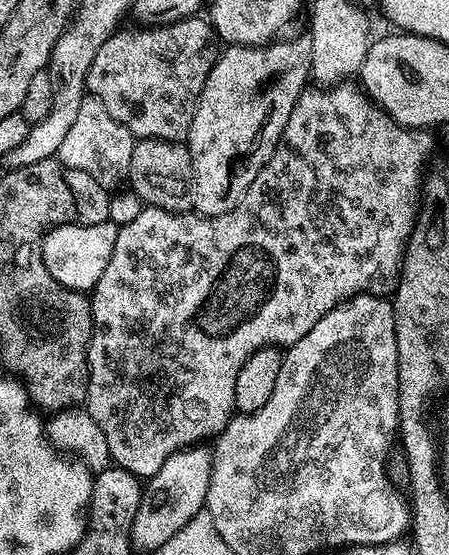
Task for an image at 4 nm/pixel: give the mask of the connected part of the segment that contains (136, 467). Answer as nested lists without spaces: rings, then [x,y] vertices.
[[[341,84],[330,89],[305,89],[294,104],[294,112],[290,112],[290,120],[286,120],[286,128],[270,160],[248,182],[242,200],[238,200],[238,204],[230,208],[230,212],[206,218],[195,212],[177,212],[145,205],[140,208],[144,210],[138,211],[128,223],[120,226],[118,240],[114,243],[114,256],[110,256],[106,272],[102,272],[98,284],[90,291],[92,335],[88,345],[86,408],[106,436],[112,462],[135,478],[152,478],[154,472],[158,472],[158,468],[162,468],[162,464],[166,464],[166,460],[174,452],[197,445],[208,440],[204,438],[211,439],[224,431],[236,410],[234,380],[238,380],[242,364],[246,364],[248,357],[258,352],[258,348],[293,346],[298,340],[302,340],[302,336],[306,336],[306,332],[310,332],[310,328],[314,328],[314,324],[318,324],[318,320],[322,320],[322,316],[326,316],[326,312],[330,312],[347,298],[353,298],[355,294],[388,296],[395,291],[400,279],[404,249],[416,223],[420,179],[425,169],[424,160],[428,156],[429,131],[410,130],[407,126],[397,125],[372,102],[363,89],[353,86]]]

